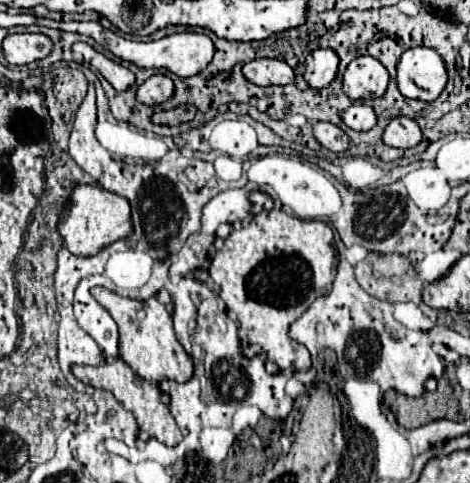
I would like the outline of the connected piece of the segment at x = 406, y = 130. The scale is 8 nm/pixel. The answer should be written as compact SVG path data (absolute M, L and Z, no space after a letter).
M397 116L387 124L383 142L393 148L413 148L421 142L421 128L413 118Z

